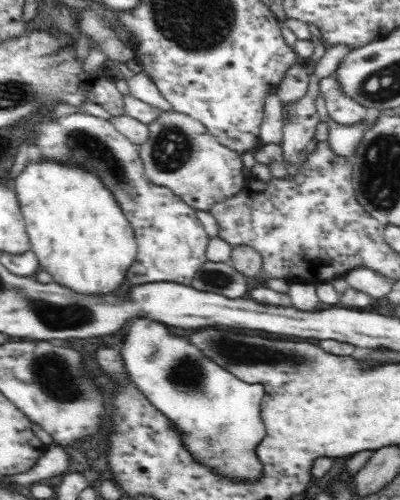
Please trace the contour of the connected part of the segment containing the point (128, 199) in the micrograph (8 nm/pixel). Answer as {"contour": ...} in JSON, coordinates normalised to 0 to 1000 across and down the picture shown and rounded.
{"contour":[[[148,220],[125,224],[80,254],[75,294],[98,310],[120,310],[120,318],[190,318],[190,326],[220,326],[220,334],[240,334],[240,342],[260,350],[258,366],[270,366],[270,374],[290,382],[290,398],[300,398],[300,414],[310,414],[305,420],[328,446],[350,494],[330,534],[313,544],[313,558],[323,570],[343,572],[355,566],[385,566],[385,562],[435,562],[435,566],[475,570],[485,550],[523,522],[515,502],[523,474],[505,440],[490,432],[490,420],[415,374],[378,366],[355,330],[350,292],[298,266],[275,240],[218,228],[213,222],[168,228],[153,228]]]}

